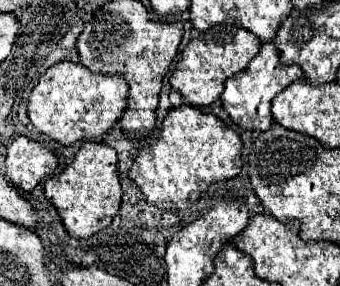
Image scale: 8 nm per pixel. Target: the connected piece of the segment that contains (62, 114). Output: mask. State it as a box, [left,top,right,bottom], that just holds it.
[29,62,129,146]

